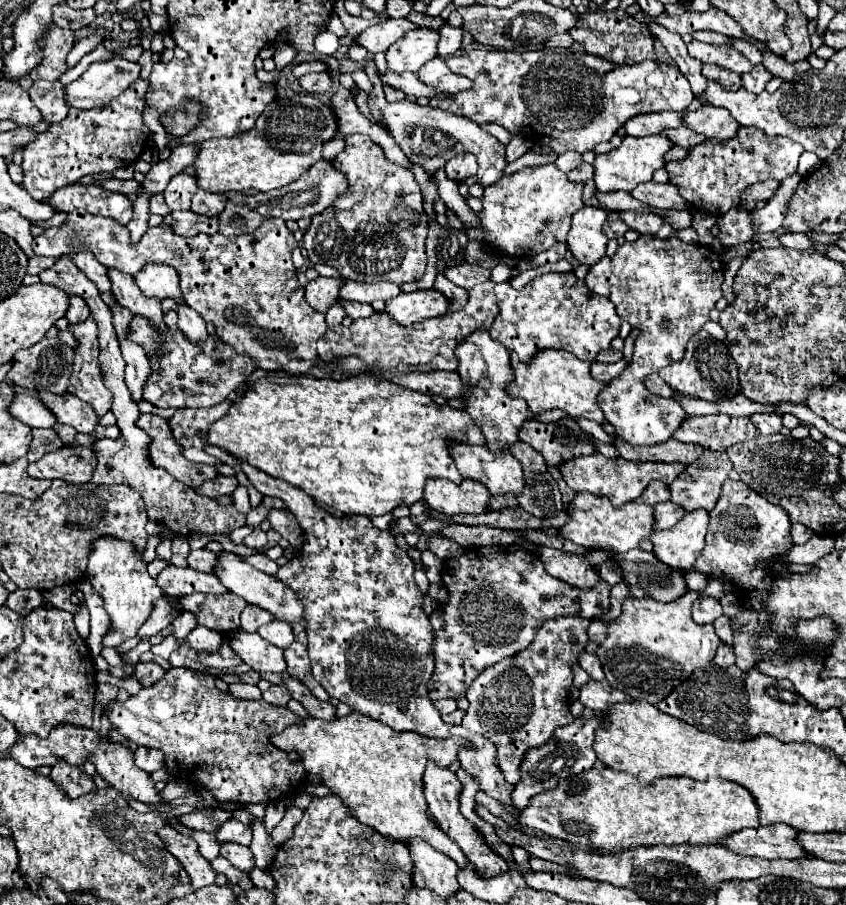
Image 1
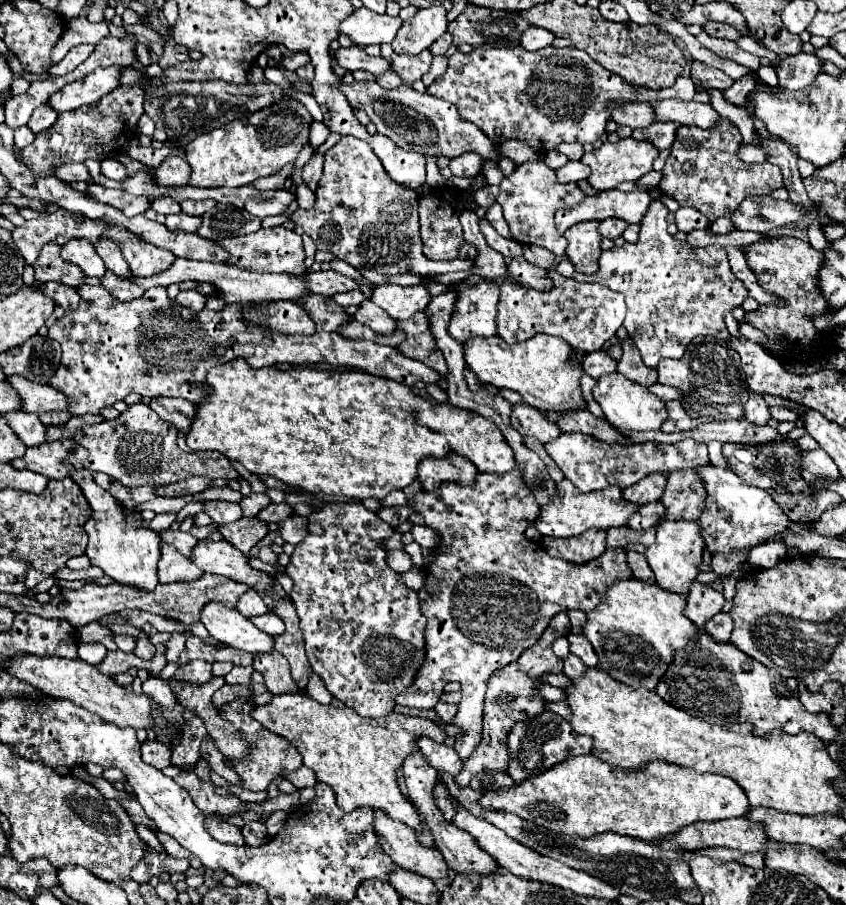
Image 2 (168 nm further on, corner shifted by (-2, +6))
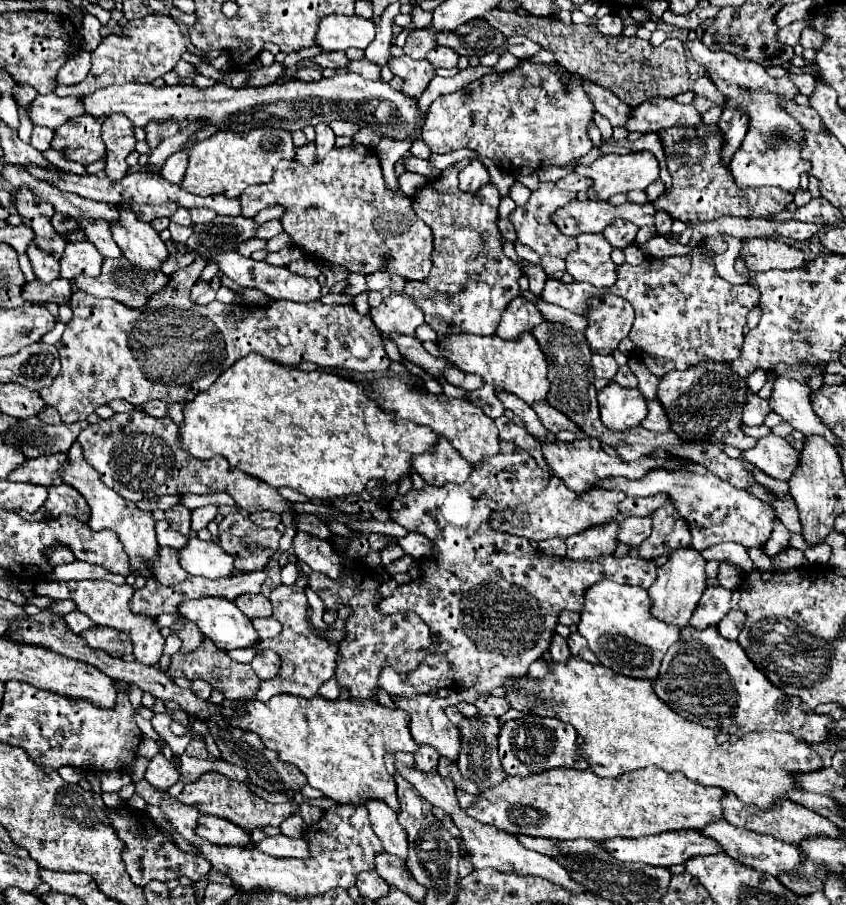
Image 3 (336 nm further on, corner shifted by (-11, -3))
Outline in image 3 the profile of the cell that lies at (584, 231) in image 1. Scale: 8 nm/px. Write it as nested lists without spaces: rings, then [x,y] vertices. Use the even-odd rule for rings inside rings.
[[[578,235],[578,247],[566,257],[566,271],[574,281],[586,281],[594,287],[612,287],[616,283],[616,265],[610,259],[610,243],[604,235]]]

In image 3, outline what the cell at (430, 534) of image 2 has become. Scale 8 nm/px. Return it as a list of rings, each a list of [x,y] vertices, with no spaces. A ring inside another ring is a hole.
[[[408,533],[406,537],[398,539],[398,545],[404,549],[404,553],[408,553],[414,559],[422,559],[422,557],[430,555],[434,549],[432,541],[420,533]]]

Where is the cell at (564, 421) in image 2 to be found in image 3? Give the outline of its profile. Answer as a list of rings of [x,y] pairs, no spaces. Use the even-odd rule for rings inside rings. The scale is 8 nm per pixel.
[[[536,403],[534,411],[538,413],[540,421],[544,423],[544,427],[552,433],[562,433],[562,431],[572,431],[574,435],[584,435],[584,431],[572,421],[568,419],[564,413],[560,413],[558,409],[550,407],[548,403]]]

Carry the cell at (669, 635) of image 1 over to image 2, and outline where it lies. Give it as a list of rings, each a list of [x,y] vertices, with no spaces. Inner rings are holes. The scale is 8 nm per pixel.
[[[637,578],[613,582],[599,602],[599,608],[589,610],[587,622],[581,628],[583,636],[593,644],[601,668],[615,680],[633,686],[655,690],[657,682],[669,668],[675,648],[685,648],[695,638],[695,624],[683,616],[685,598],[665,592],[655,584],[645,584]]]

